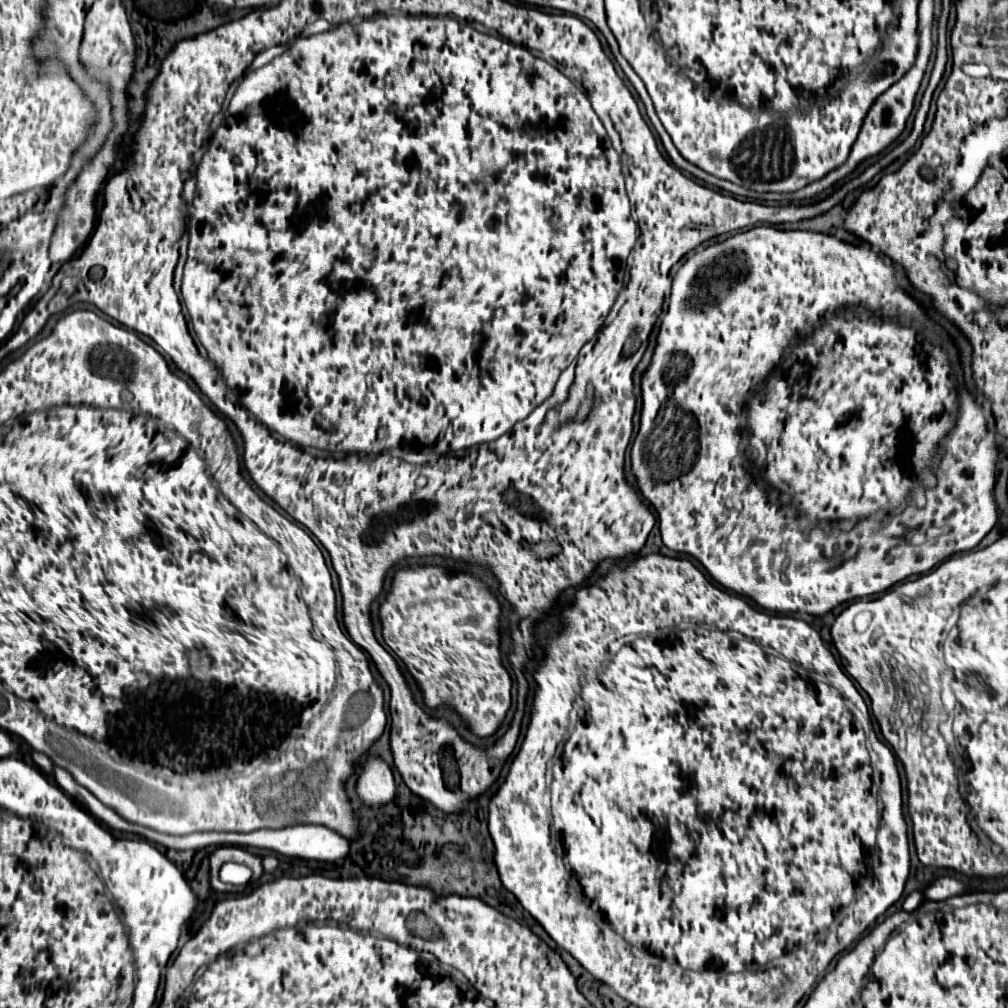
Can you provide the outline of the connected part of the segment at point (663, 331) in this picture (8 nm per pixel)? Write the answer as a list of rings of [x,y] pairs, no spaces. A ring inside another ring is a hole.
[[[759,225],[759,226],[756,226],[756,227],[754,227],[754,229],[750,229],[750,231],[744,231],[744,233],[736,233],[736,235],[732,235],[732,237],[728,237],[728,239],[726,239],[726,241],[724,241],[724,243],[716,243],[716,245],[712,245],[712,247],[708,247],[708,249],[700,249],[700,251],[696,251],[696,253],[690,253],[690,255],[688,255],[688,259],[686,259],[686,263],[684,263],[684,265],[682,265],[682,267],[680,267],[680,269],[678,269],[678,273],[676,273],[676,277],[674,277],[674,281],[672,281],[672,293],[670,293],[670,299],[668,299],[668,311],[666,311],[666,315],[664,315],[664,319],[662,319],[662,327],[660,327],[660,333],[658,333],[658,345],[656,345],[656,349],[654,349],[654,355],[652,355],[652,361],[650,361],[650,365],[648,365],[648,369],[646,369],[646,371],[644,371],[644,375],[642,375],[642,411],[640,411],[640,429],[638,429],[638,433],[636,433],[636,437],[634,437],[634,441],[632,441],[632,447],[630,447],[630,461],[632,461],[632,473],[634,473],[634,477],[636,477],[636,483],[638,483],[638,491],[640,491],[640,493],[642,493],[642,495],[644,495],[644,499],[648,499],[648,501],[650,501],[650,505],[652,505],[652,507],[654,507],[654,509],[656,509],[656,513],[658,513],[658,521],[660,521],[660,533],[662,533],[662,541],[664,541],[664,545],[666,545],[666,547],[668,547],[668,549],[672,549],[672,551],[676,551],[676,553],[686,553],[686,555],[692,555],[692,557],[694,557],[694,559],[696,559],[696,561],[700,561],[700,563],[702,563],[702,565],[704,565],[704,569],[706,569],[706,571],[708,571],[708,573],[710,573],[710,577],[712,577],[712,579],[714,579],[714,581],[716,581],[716,583],[720,583],[720,585],[722,585],[722,587],[726,587],[726,589],[730,589],[730,591],[736,591],[736,593],[740,593],[740,595],[744,595],[744,597],[748,597],[748,599],[752,599],[752,601],[754,601],[754,603],[756,603],[756,605],[758,605],[758,607],[762,607],[762,609],[766,609],[766,611],[776,611],[776,613],[796,613],[796,611],[806,611],[806,613],[808,613],[808,615],[814,615],[814,617],[820,617],[820,615],[824,615],[824,613],[828,613],[828,611],[830,611],[830,609],[834,609],[834,607],[836,607],[836,605],[840,605],[840,603],[844,603],[844,601],[850,601],[850,599],[852,599],[852,601],[854,601],[854,599],[862,599],[862,597],[870,597],[870,595],[876,595],[876,593],[884,593],[884,591],[886,591],[886,589],[890,589],[890,587],[892,587],[892,585],[894,585],[894,583],[900,583],[900,581],[904,581],[904,579],[908,579],[908,577],[910,577],[910,575],[924,575],[924,573],[928,573],[928,571],[932,571],[932,569],[934,569],[934,567],[938,567],[938,565],[940,565],[940,563],[942,563],[942,561],[946,561],[946,559],[950,559],[950,557],[952,557],[952,555],[954,555],[954,553],[960,553],[960,551],[970,551],[970,549],[974,549],[974,547],[976,547],[976,545],[978,545],[978,543],[980,543],[980,541],[982,541],[982,539],[984,539],[984,537],[986,537],[986,535],[988,535],[988,533],[990,533],[990,531],[992,531],[992,527],[994,527],[994,525],[996,525],[996,521],[998,521],[998,505],[996,505],[996,495],[994,495],[994,487],[996,487],[996,465],[998,465],[998,459],[1000,459],[1000,437],[998,437],[998,435],[996,435],[996,433],[992,433],[992,431],[988,431],[988,427],[986,427],[986,417],[984,417],[984,415],[985,415],[985,410],[984,410],[984,408],[983,408],[983,406],[982,406],[982,404],[981,404],[981,403],[980,403],[980,402],[979,402],[979,401],[978,401],[978,399],[977,399],[977,396],[976,396],[976,395],[971,395],[971,394],[969,394],[969,392],[965,392],[965,389],[957,389],[957,393],[956,393],[956,377],[954,377],[954,371],[952,371],[952,368],[953,368],[953,369],[954,369],[954,367],[957,367],[957,366],[958,366],[958,367],[961,367],[961,366],[960,366],[960,362],[959,362],[959,351],[960,351],[960,357],[961,357],[961,362],[966,362],[966,368],[967,368],[967,367],[971,367],[971,366],[970,366],[970,364],[971,364],[971,357],[972,357],[972,347],[971,347],[971,345],[970,345],[970,344],[969,344],[969,342],[968,342],[968,341],[967,341],[967,339],[966,339],[966,338],[965,338],[965,336],[964,336],[964,335],[963,335],[963,334],[962,334],[962,333],[961,333],[961,332],[960,332],[960,330],[958,330],[958,328],[957,328],[957,327],[956,327],[956,326],[955,326],[955,325],[954,325],[954,324],[953,324],[953,323],[951,323],[951,322],[950,322],[950,321],[949,321],[949,320],[948,320],[948,319],[946,319],[946,318],[945,318],[945,317],[943,317],[943,318],[942,318],[942,317],[941,317],[941,316],[940,316],[940,315],[937,315],[937,316],[934,316],[934,308],[933,308],[933,304],[932,304],[932,301],[931,301],[931,299],[930,299],[930,298],[929,298],[929,297],[928,297],[928,296],[927,296],[927,295],[925,295],[925,294],[923,294],[923,293],[921,293],[921,292],[920,292],[920,291],[918,291],[918,290],[916,290],[916,289],[914,289],[914,288],[913,288],[913,287],[912,287],[912,286],[911,286],[911,284],[910,284],[910,283],[909,283],[909,281],[908,281],[908,279],[907,279],[907,276],[906,276],[906,273],[905,273],[905,271],[904,271],[904,270],[903,270],[903,269],[902,269],[902,268],[901,268],[901,267],[899,267],[899,265],[897,265],[897,266],[896,266],[896,265],[895,265],[895,264],[894,264],[894,263],[893,263],[893,262],[892,262],[892,261],[890,261],[890,262],[889,262],[889,263],[891,263],[891,264],[892,264],[892,265],[888,265],[888,263],[886,263],[886,262],[888,262],[888,258],[887,258],[887,257],[885,257],[885,258],[884,258],[884,259],[882,259],[882,257],[880,257],[880,255],[878,255],[878,253],[874,253],[874,251],[872,251],[872,249],[870,249],[870,246],[869,246],[869,245],[868,245],[868,244],[867,244],[867,243],[863,243],[863,245],[852,245],[852,243],[844,243],[844,241],[840,241],[840,239],[838,239],[838,238],[836,238],[836,237],[835,237],[835,236],[833,236],[833,235],[826,235],[826,233],[816,233],[816,231],[805,231],[805,230],[800,230],[800,229],[796,229],[796,230],[779,230],[779,229],[777,229],[777,228],[775,228],[775,227],[774,227],[774,226],[770,226],[770,225]],[[742,253],[744,253],[744,255],[746,255],[746,257],[748,257],[748,275],[746,275],[746,277],[744,277],[744,279],[742,279]],[[914,297],[915,297],[915,298],[917,298],[917,299],[918,299],[918,300],[920,300],[920,301],[921,301],[921,303],[922,303],[922,304],[923,304],[923,305],[925,305],[925,306],[926,306],[926,308],[927,308],[927,309],[929,309],[929,310],[928,310],[928,311],[927,311],[927,314],[928,314],[928,316],[929,316],[929,317],[930,317],[930,318],[932,318],[932,319],[933,319],[933,320],[935,320],[935,321],[937,321],[937,320],[939,320],[939,321],[941,321],[941,320],[943,320],[943,322],[938,322],[938,324],[939,324],[939,325],[941,325],[941,326],[942,326],[942,327],[943,327],[943,328],[944,328],[944,330],[948,330],[948,331],[949,331],[949,330],[953,330],[953,334],[952,334],[952,333],[949,333],[949,334],[950,334],[950,335],[953,335],[953,337],[952,337],[952,338],[953,338],[953,341],[954,341],[954,342],[955,342],[955,345],[956,345],[956,346],[957,346],[957,348],[958,348],[958,349],[959,349],[959,351],[958,351],[958,349],[957,349],[957,348],[956,348],[956,346],[955,346],[955,345],[954,345],[954,344],[953,344],[953,342],[952,342],[952,341],[951,341],[951,340],[950,340],[950,338],[949,338],[949,336],[948,336],[948,335],[947,335],[947,334],[946,334],[946,333],[944,333],[944,331],[942,331],[942,329],[941,329],[941,327],[940,327],[940,326],[937,326],[937,325],[936,325],[936,324],[934,324],[934,322],[933,322],[933,321],[932,321],[932,320],[931,320],[931,323],[930,323],[930,318],[929,318],[929,317],[928,317],[928,316],[927,316],[927,314],[926,314],[926,312],[925,312],[925,310],[924,310],[924,308],[923,308],[923,307],[922,307],[922,306],[921,306],[921,305],[920,305],[920,303],[919,303],[919,302],[918,302],[918,301],[917,301],[917,300],[916,300],[916,299],[915,299],[915,298],[914,298]],[[924,329],[929,329],[929,330],[931,330],[931,331],[932,331],[932,332],[933,332],[933,336],[934,336],[934,338],[935,338],[935,339],[932,339],[932,337],[922,337],[922,333],[924,333]],[[944,415],[946,415],[946,425],[940,425],[940,419],[942,419],[942,417],[944,417]],[[906,421],[910,421],[910,467],[898,467],[898,463],[896,463],[896,461],[898,461],[898,459],[896,459],[896,457],[898,457],[898,435],[900,435],[900,431],[902,431],[902,429],[904,429],[904,425],[906,425]],[[742,435],[744,435],[744,437],[746,437],[746,441],[748,441],[748,443],[746,443],[746,451],[740,451],[740,441],[742,441]],[[938,443],[941,443],[941,444],[940,444],[940,448],[939,448],[939,454],[940,454],[940,460],[939,460],[939,464],[938,464],[938,467],[937,467],[937,470],[934,470],[934,474],[935,474],[935,476],[936,476],[936,478],[937,478],[937,482],[938,482],[938,489],[940,489],[940,493],[938,493],[938,501],[940,501],[940,505],[944,505],[944,509],[946,509],[946,511],[942,511],[942,513],[940,513],[940,529],[942,529],[942,531],[944,531],[944,533],[942,533],[942,535],[940,535],[940,531],[938,531],[938,527],[932,527],[932,535],[930,535],[930,537],[926,537],[926,539],[924,539],[924,543],[918,543],[918,545],[910,545],[910,543],[908,543],[908,545],[906,545],[906,543],[898,543],[898,547],[890,547],[890,551],[878,551],[878,547],[870,547],[870,551],[864,551],[864,553],[868,553],[868,559],[864,559],[864,561],[860,561],[860,553],[862,553],[862,551],[854,551],[854,547],[846,547],[846,545],[844,545],[844,543],[838,543],[838,539],[834,539],[834,535],[832,535],[832,537],[826,537],[826,535],[824,535],[824,531],[822,531],[822,529],[816,529],[816,531],[812,531],[812,533],[809,533],[809,535],[808,535],[808,536],[805,536],[805,535],[802,535],[802,532],[801,532],[801,531],[800,531],[800,527],[799,527],[799,525],[800,525],[800,518],[801,518],[801,517],[808,517],[808,521],[814,521],[814,519],[818,519],[818,521],[828,521],[828,523],[840,523],[840,521],[854,521],[854,523],[858,523],[858,521],[862,521],[862,519],[868,519],[868,517],[876,517],[876,515],[880,515],[880,517],[882,517],[882,515],[888,515],[888,513],[894,513],[894,511],[896,511],[896,509],[898,509],[898,507],[900,507],[900,505],[906,505],[906,501],[908,501],[908,499],[910,499],[910,495],[912,495],[912,479],[914,479],[914,477],[916,477],[916,475],[918,475],[918,473],[920,473],[920,471],[922,471],[922,469],[930,469],[930,467],[932,467],[932,463],[934,463],[934,457],[936,457],[936,455],[938,455]],[[768,489],[770,489],[770,491],[776,491],[776,493],[778,493],[778,501],[774,501],[774,499],[770,499],[770,495],[768,495]]]

